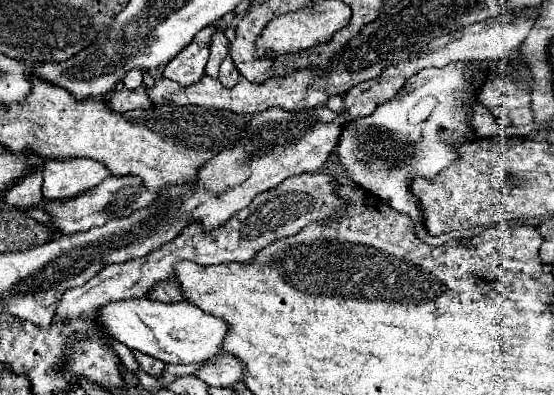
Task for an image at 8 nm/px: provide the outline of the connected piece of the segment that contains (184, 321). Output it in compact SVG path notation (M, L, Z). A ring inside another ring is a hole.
M122 300L112 302L104 306L98 314L98 324L104 326L106 334L110 334L114 340L126 344L130 350L140 350L148 356L154 356L166 364L196 364L196 362L208 362L222 354L222 342L228 334L228 322L222 318L216 318L192 302L178 302L178 304L164 304L154 300Z

